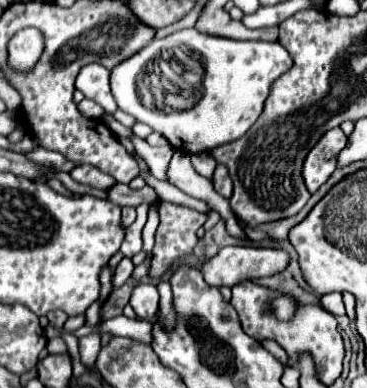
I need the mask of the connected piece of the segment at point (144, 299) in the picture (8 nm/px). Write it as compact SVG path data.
M140 283L132 291L130 305L140 319L154 319L158 313L158 289L154 283Z

